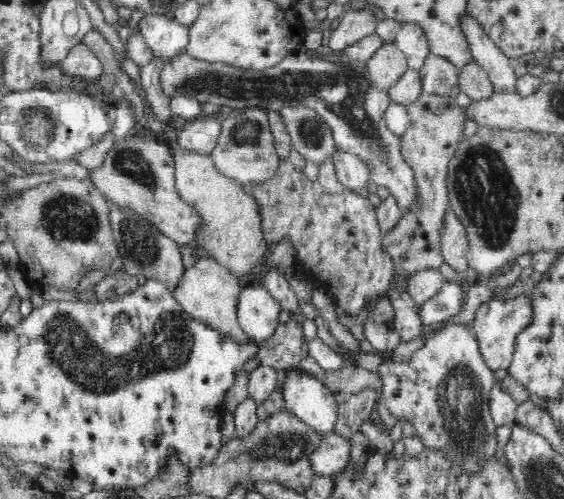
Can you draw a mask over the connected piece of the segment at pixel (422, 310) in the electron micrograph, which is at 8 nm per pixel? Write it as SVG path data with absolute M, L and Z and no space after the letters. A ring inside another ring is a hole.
M448 279L434 296L417 304L418 319L422 324L432 325L454 317L461 310L463 287L456 280Z

